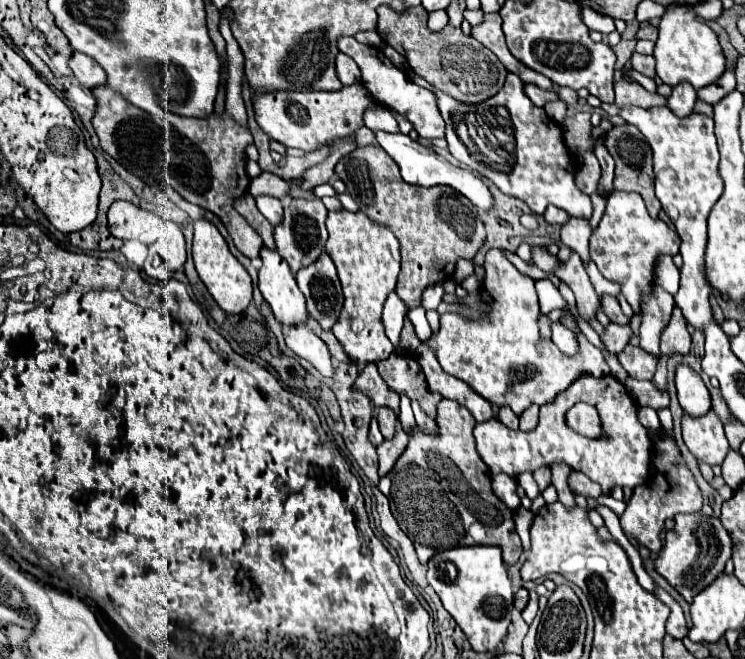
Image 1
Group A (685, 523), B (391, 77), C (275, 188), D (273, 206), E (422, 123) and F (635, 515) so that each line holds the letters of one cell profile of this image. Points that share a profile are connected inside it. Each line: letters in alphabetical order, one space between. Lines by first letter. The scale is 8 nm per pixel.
A
B E
C
D
F

